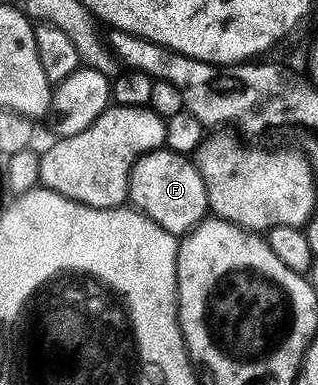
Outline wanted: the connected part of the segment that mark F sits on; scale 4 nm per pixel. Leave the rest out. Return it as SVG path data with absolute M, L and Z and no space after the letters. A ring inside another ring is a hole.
M165 149L141 156L131 171L129 202L143 215L148 216L160 229L175 237L185 237L194 228L202 224L202 220L210 215L208 189L204 189L204 177L200 177L197 166L187 156L178 155Z

